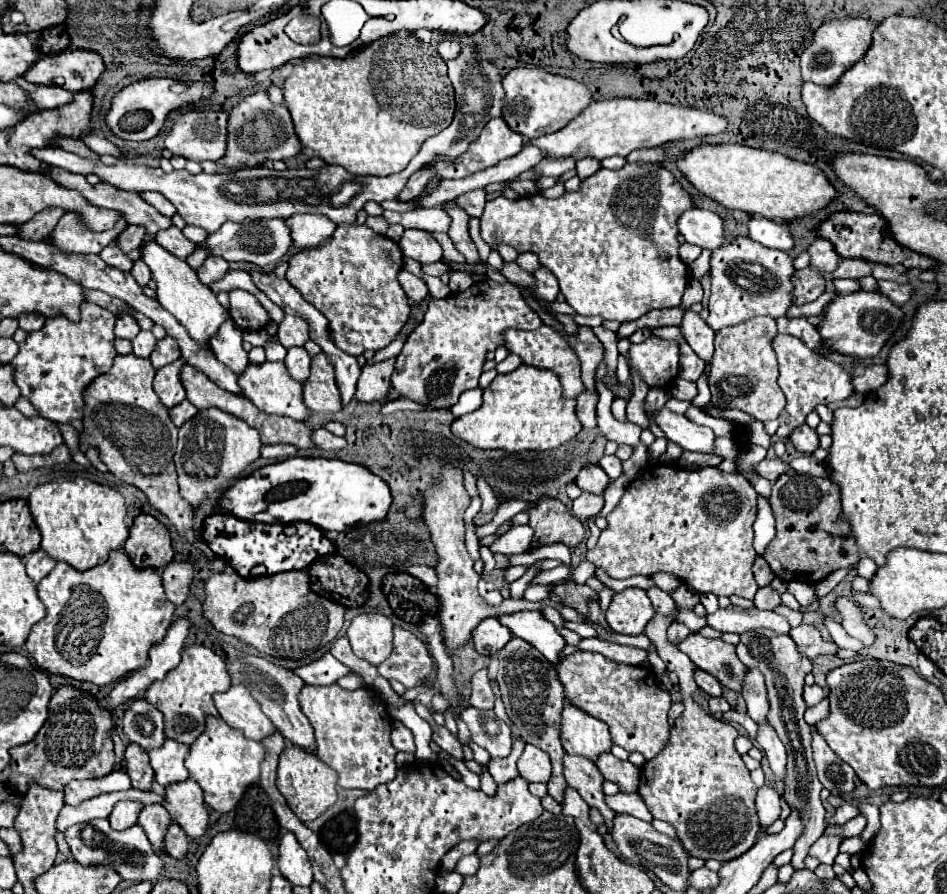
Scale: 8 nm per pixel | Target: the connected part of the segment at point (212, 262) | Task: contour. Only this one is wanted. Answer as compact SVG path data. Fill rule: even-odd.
M209 256L205 260L205 264L197 270L197 276L203 284L213 284L213 282L219 282L225 274L229 272L229 262L223 260L223 258L215 258L215 256Z

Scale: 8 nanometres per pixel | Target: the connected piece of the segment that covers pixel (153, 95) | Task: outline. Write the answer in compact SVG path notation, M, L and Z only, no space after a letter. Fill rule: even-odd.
M143 78L115 94L111 110L105 120L107 120L107 126L123 140L149 140L159 134L171 110L177 110L183 104L195 104L195 102L207 100L213 94L215 94L213 86L203 82L185 84L173 78Z

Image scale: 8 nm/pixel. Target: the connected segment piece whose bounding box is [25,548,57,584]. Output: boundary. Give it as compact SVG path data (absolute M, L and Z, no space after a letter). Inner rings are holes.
M41 548L25 556L27 574L29 574L29 578L31 578L35 584L39 584L41 578L45 578L55 564L57 564L57 562L55 562L51 556L47 556L45 550L41 550Z

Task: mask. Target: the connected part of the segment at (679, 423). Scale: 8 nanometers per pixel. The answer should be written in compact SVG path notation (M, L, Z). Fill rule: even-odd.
M661 408L655 414L655 422L665 432L667 440L679 444L683 450L713 454L713 450L715 450L715 434L713 434L711 428L697 426L691 420L687 420L685 416L669 412L667 408Z

